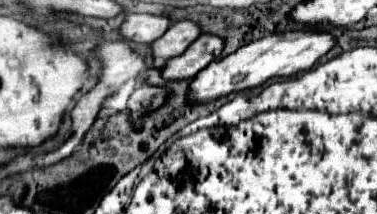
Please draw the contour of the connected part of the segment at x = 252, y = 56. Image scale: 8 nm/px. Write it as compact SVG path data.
M291 30L283 34L273 34L261 40L255 40L237 52L219 58L211 62L205 70L201 70L189 86L189 102L193 104L205 104L213 102L221 96L227 96L231 92L241 92L247 88L257 88L269 78L287 78L297 72L309 70L321 56L325 56L333 46L337 44L337 38L329 32L315 32L315 30Z

